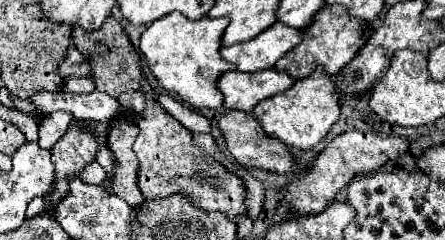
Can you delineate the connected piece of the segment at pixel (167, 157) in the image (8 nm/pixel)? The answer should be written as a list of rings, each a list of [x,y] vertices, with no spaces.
[[[149,82],[141,84],[145,96],[145,110],[139,122],[139,136],[133,144],[133,150],[141,162],[139,186],[147,200],[163,198],[169,194],[183,194],[197,202],[205,210],[217,210],[227,214],[231,222],[237,222],[237,214],[245,214],[245,184],[239,176],[225,170],[223,164],[215,162],[201,146],[193,142],[193,134],[181,126],[171,114],[167,114],[155,100],[155,92]]]

